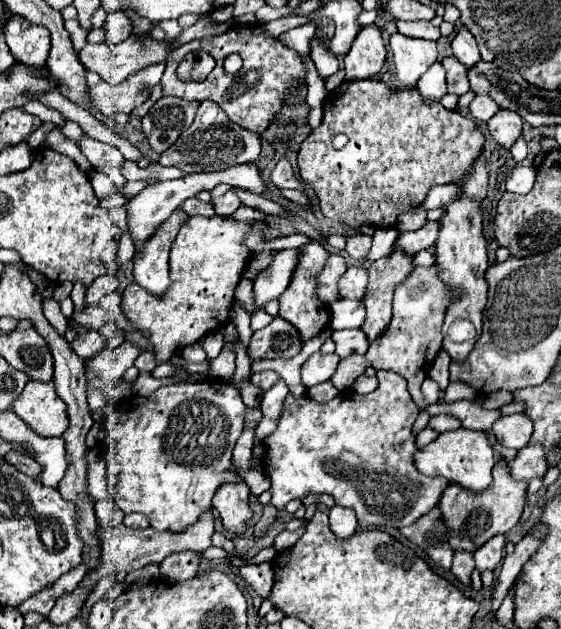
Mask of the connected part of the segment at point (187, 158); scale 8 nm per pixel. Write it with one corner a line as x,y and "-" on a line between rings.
204,100
196,112
192,126
182,132
182,136
176,140
176,144
172,148
168,148
166,152
160,154
160,164
176,166
186,174
190,174
190,172
216,172
216,170
230,168
236,164
246,164
246,162
258,164
260,148
262,148
260,134
234,124
226,116
226,112
222,112
218,108
218,104

